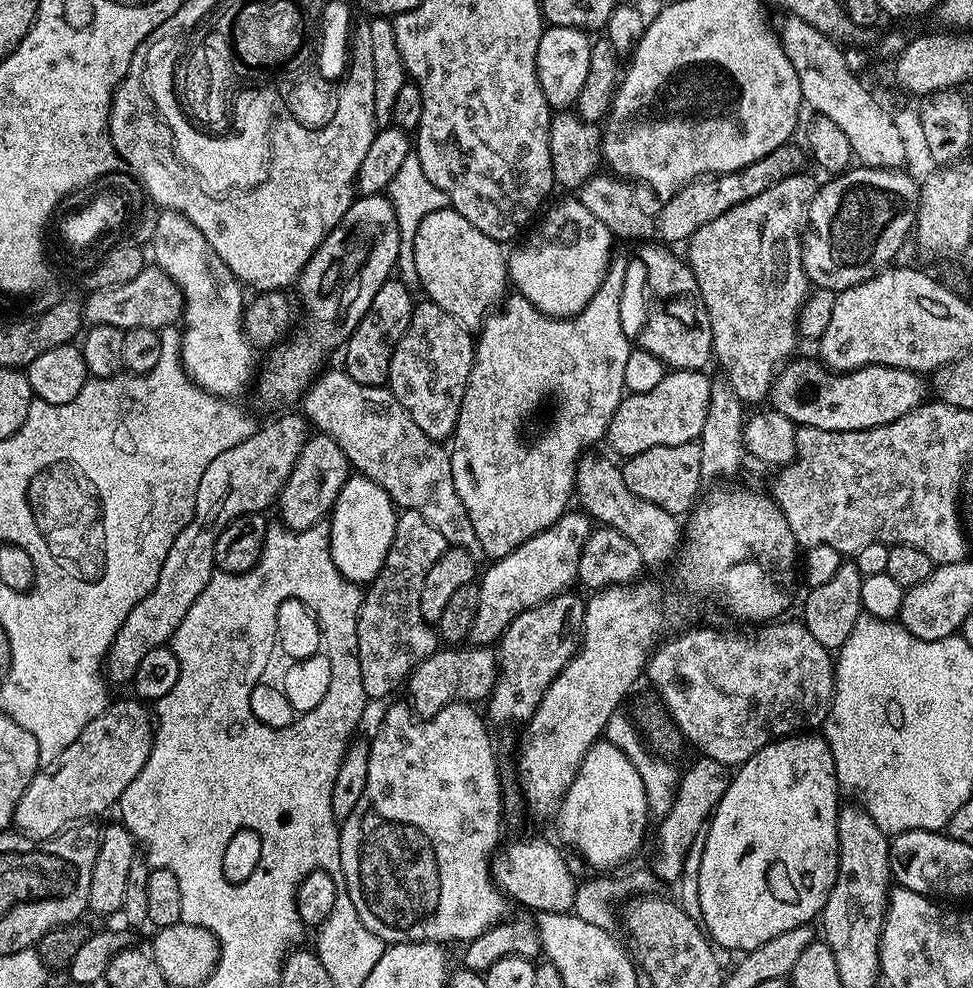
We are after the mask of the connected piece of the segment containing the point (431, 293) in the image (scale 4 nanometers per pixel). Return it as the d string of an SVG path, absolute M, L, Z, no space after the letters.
M451 207L423 220L412 241L416 280L424 287L423 295L442 306L462 327L479 329L510 288L508 256L500 249L503 248L501 241L491 240L482 230L470 226L470 222Z

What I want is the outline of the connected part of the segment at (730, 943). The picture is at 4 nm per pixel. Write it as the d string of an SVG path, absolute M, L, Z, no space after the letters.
M793 734L783 738L777 738L770 744L759 748L753 756L739 765L736 777L727 781L724 794L710 816L710 823L706 828L708 837L704 840L704 849L700 852L700 869L696 872L696 892L700 895L700 916L707 935L724 948L741 948L741 953L749 953L753 948L770 942L776 935L795 928L807 925L810 921L821 915L824 904L828 901L828 895L832 889L832 883L836 880L836 867L840 861L840 843L838 842L838 826L836 825L836 792L838 793L838 781L836 767L832 761L832 755L828 744L824 739L808 734Z

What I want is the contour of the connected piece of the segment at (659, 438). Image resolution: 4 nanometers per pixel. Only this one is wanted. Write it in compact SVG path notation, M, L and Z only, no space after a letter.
M672 370L665 373L654 388L625 395L606 425L609 446L620 458L627 458L656 445L684 445L697 441L710 418L708 410L714 394L704 374L700 370Z

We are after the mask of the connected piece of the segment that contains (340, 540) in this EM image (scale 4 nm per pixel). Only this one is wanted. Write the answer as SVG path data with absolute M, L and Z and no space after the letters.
M363 474L349 475L328 520L331 558L345 580L353 584L371 583L393 541L397 515L392 500L373 480Z

